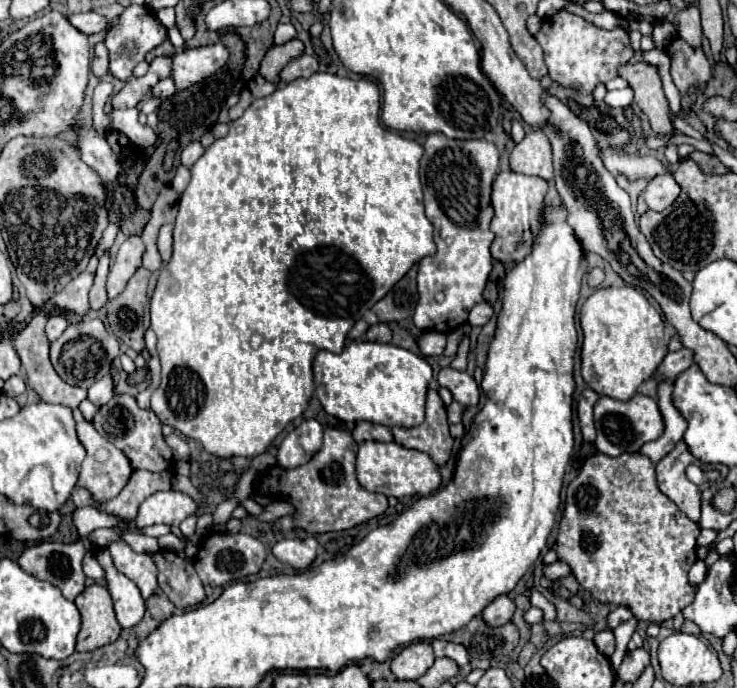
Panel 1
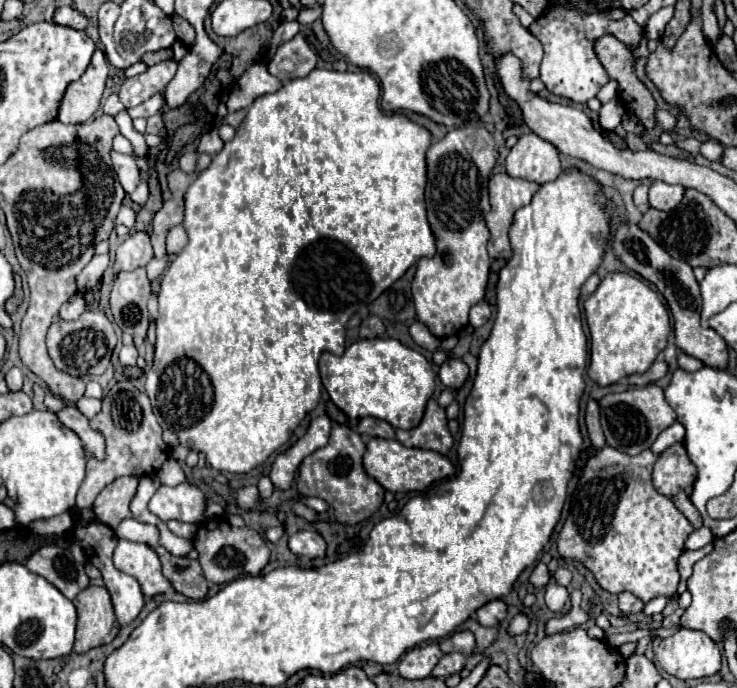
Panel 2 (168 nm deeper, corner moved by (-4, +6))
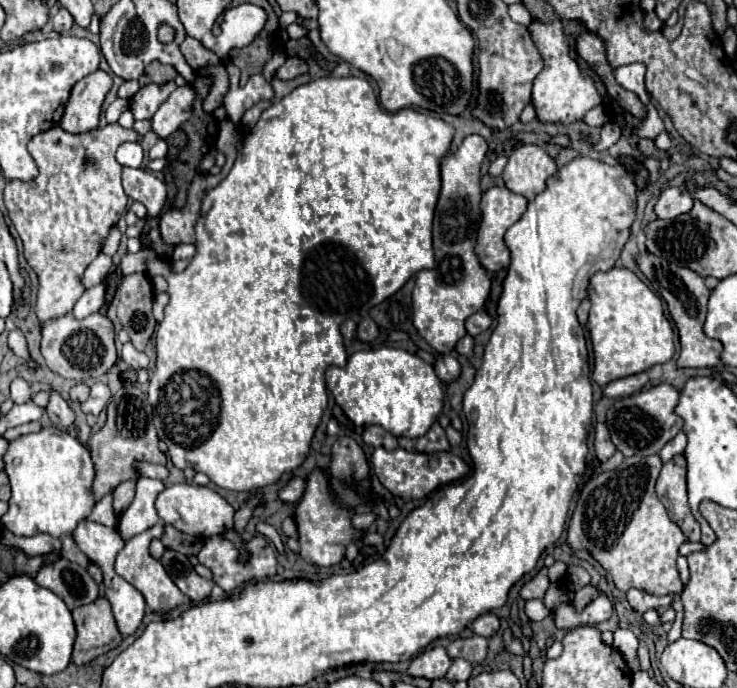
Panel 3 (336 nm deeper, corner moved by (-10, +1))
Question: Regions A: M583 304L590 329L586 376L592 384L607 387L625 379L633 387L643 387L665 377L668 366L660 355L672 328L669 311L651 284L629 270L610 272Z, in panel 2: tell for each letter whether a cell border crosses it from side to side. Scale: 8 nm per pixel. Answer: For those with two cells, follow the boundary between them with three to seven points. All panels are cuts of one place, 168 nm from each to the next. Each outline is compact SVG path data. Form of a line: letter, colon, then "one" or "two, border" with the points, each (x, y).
A: two, border (659, 355), (643, 372), (632, 373), (626, 379)

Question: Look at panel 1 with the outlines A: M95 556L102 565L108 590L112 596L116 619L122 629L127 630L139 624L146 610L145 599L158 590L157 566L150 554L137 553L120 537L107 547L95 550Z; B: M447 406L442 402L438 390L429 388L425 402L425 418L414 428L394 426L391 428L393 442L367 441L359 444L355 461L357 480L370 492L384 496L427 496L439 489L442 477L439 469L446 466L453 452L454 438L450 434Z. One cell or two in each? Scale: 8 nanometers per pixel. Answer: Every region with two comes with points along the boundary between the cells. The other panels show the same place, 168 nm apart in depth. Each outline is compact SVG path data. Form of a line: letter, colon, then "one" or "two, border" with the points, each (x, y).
A: two, border (107, 547), (106, 549), (113, 565), (138, 588), (144, 599)
B: two, border (393, 441), (395, 440), (406, 447), (424, 451), (439, 468)

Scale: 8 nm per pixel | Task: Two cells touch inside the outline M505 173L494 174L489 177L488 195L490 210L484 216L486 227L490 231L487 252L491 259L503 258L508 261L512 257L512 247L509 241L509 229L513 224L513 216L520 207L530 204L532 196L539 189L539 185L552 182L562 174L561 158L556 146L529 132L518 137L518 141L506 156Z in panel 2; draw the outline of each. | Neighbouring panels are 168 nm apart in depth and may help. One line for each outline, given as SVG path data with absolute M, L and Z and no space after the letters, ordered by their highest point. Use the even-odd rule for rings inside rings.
M532 132L518 137L505 159L505 174L539 185L556 180L563 170L556 146Z
M494 174L489 177L488 195L490 210L484 216L486 227L490 231L487 252L491 259L512 257L509 241L509 229L513 216L520 207L530 204L539 184L512 178L508 174Z

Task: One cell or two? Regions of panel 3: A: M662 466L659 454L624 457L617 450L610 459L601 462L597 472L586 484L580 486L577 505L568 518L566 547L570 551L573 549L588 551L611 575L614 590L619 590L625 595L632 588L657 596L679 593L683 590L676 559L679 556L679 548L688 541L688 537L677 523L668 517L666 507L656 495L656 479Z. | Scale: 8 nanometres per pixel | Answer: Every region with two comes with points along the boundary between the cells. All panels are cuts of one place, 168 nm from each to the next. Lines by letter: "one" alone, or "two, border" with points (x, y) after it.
A: one

